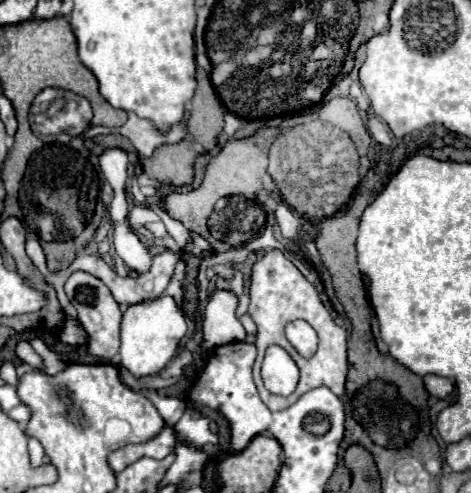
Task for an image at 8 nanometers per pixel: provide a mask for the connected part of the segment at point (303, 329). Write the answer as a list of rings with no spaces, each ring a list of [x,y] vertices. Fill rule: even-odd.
[[[292,321],[286,326],[285,335],[300,355],[310,357],[316,351],[318,337],[316,337],[316,331],[306,321]]]

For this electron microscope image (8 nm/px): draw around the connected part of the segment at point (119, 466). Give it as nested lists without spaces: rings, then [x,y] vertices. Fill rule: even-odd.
[[[122,447],[122,449],[118,449],[118,451],[110,457],[114,471],[122,471],[124,467],[128,467],[128,465],[132,463],[132,453],[136,453],[136,451],[138,451],[138,447]]]

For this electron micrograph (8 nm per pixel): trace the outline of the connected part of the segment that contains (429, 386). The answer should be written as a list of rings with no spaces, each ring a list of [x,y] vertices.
[[[426,375],[424,377],[424,385],[426,385],[426,391],[432,395],[432,397],[438,397],[438,399],[444,399],[452,393],[454,389],[454,383],[446,377],[438,377],[438,375]]]

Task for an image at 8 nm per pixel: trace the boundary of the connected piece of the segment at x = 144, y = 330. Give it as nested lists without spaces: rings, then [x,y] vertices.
[[[162,295],[152,301],[140,301],[140,305],[130,305],[122,319],[122,345],[120,357],[122,365],[136,377],[160,373],[178,349],[180,339],[186,335],[186,319],[182,309],[176,305],[174,297]]]

